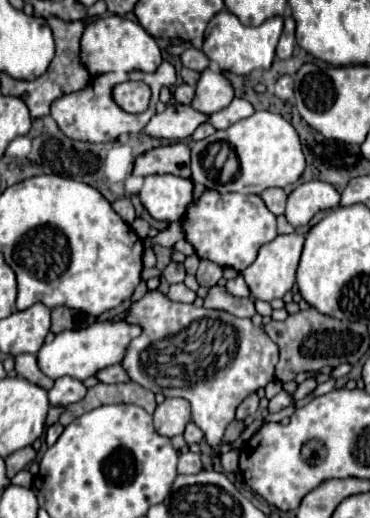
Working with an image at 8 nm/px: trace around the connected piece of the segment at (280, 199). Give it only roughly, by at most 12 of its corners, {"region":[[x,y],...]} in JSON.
{"region":[[280,187],[266,189],[262,201],[274,215],[282,215],[286,193]]}

